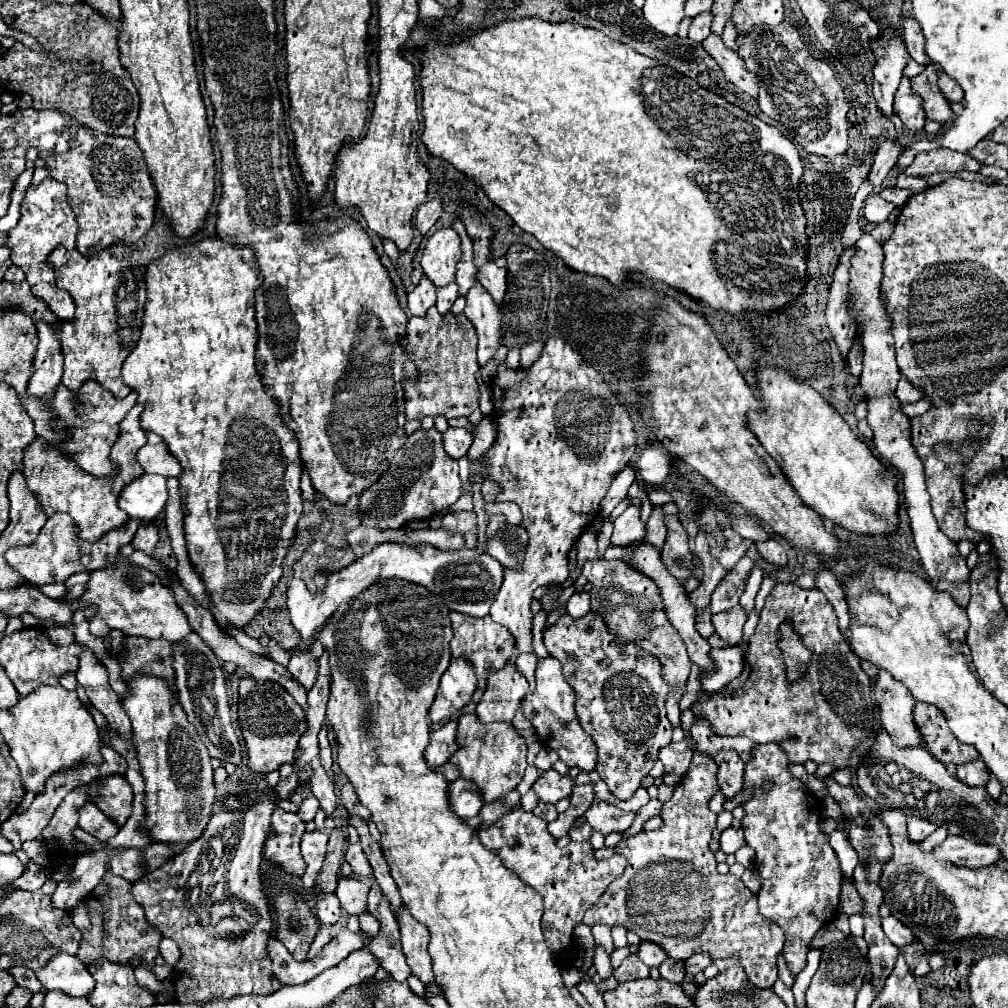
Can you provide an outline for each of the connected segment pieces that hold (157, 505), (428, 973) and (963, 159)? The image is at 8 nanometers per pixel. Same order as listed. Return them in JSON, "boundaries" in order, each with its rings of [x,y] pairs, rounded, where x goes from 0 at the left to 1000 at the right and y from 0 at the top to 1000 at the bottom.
{"boundaries":[[[[142,470],[122,484],[118,502],[130,514],[154,514],[166,500],[166,476],[162,472]]],[[[402,901],[396,903],[396,907],[390,907],[396,923],[398,923],[398,935],[400,935],[400,944],[404,950],[404,956],[412,968],[418,970],[420,976],[430,972],[430,962],[428,962],[428,948],[424,944],[426,938],[426,923],[408,911],[408,905]]],[[[924,149],[924,151],[912,151],[904,165],[898,169],[902,175],[924,175],[930,171],[951,171],[951,169],[963,169],[971,171],[975,167],[973,161],[967,161],[961,153],[951,153],[947,149]]]]}

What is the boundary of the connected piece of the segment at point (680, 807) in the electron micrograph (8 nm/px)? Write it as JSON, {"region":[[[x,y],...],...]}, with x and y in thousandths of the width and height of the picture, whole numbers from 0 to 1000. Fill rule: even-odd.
{"region":[[[682,728],[680,734],[688,744],[688,754],[686,754],[684,764],[678,768],[676,778],[670,782],[668,792],[658,798],[656,812],[660,817],[654,823],[634,825],[632,829],[624,833],[616,833],[608,841],[594,843],[594,853],[604,851],[606,847],[618,847],[622,851],[622,863],[614,871],[610,871],[610,875],[606,875],[606,879],[598,885],[594,895],[582,903],[578,917],[586,919],[590,915],[596,915],[604,919],[608,917],[620,919],[622,923],[630,925],[636,933],[654,937],[668,952],[682,952],[686,946],[697,944],[697,942],[703,942],[707,948],[713,948],[713,950],[731,946],[747,978],[751,980],[767,978],[767,974],[771,972],[771,950],[779,935],[777,923],[773,923],[769,915],[753,909],[751,889],[733,871],[729,871],[727,867],[715,869],[711,865],[709,849],[703,843],[703,833],[705,833],[705,825],[709,823],[711,808],[707,808],[701,798],[705,790],[713,786],[713,776],[711,776],[713,762],[709,760],[707,750],[691,744],[686,728]]]}

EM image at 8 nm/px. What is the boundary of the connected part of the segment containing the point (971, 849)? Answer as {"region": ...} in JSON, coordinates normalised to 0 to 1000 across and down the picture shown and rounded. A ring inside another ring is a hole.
{"region":[[[945,827],[939,829],[934,837],[930,837],[926,841],[926,847],[932,853],[939,853],[959,861],[975,861],[975,859],[987,857],[989,851],[993,849],[987,839],[969,837],[955,829],[945,829]]]}

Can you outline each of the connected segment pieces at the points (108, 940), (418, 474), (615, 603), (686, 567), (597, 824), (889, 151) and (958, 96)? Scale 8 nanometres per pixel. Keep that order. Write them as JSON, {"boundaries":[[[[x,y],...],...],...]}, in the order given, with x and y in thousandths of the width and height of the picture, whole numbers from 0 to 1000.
{"boundaries":[[[[106,865],[92,887],[88,887],[82,895],[88,903],[88,911],[92,915],[90,923],[82,925],[80,937],[78,937],[78,952],[80,954],[94,954],[94,950],[106,950],[110,954],[126,956],[132,960],[130,952],[136,950],[146,962],[154,958],[154,950],[158,948],[158,935],[162,933],[162,927],[154,923],[154,919],[146,917],[146,909],[142,907],[142,899],[134,895],[130,887],[130,875]]],[[[414,427],[390,450],[386,466],[356,492],[356,506],[366,514],[388,514],[388,524],[400,524],[406,516],[426,516],[439,504],[445,506],[457,490],[453,456],[447,454],[438,437],[438,429]]],[[[584,556],[578,562],[578,569],[588,581],[586,605],[598,613],[604,627],[610,631],[610,637],[616,643],[622,639],[630,639],[654,653],[660,667],[666,669],[666,675],[670,675],[670,681],[680,687],[686,655],[682,651],[678,635],[674,633],[674,627],[666,621],[666,617],[662,617],[658,595],[654,593],[654,583],[650,581],[650,577],[646,577],[646,573],[642,573],[640,569],[634,569],[634,565],[630,565],[620,556]]],[[[660,512],[660,518],[662,518],[662,538],[656,544],[656,554],[670,573],[680,575],[686,571],[688,563],[682,542],[682,528],[678,526],[672,512]]],[[[588,794],[588,798],[580,806],[580,812],[588,823],[594,823],[602,829],[606,825],[620,825],[628,817],[630,806],[620,806],[604,796]]],[[[880,139],[880,141],[872,143],[872,149],[870,149],[870,153],[868,153],[866,167],[864,167],[864,171],[860,173],[860,181],[866,185],[866,190],[872,190],[872,187],[874,187],[876,179],[880,177],[882,169],[888,165],[892,153],[894,153],[894,143],[892,143],[892,141]]],[[[928,65],[928,69],[930,69],[930,75],[932,75],[932,87],[934,87],[934,91],[936,91],[936,95],[941,99],[941,101],[953,101],[955,99],[955,89],[953,89],[953,85],[945,79],[945,77],[941,77],[938,71],[936,71],[936,67],[932,67],[932,65]]]]}

